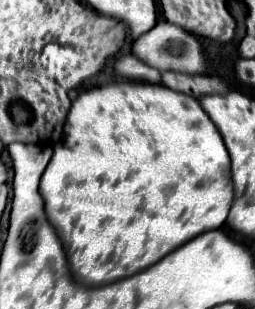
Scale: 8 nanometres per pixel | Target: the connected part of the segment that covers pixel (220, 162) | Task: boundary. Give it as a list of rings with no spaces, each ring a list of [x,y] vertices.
[[[132,81],[110,83],[110,85],[104,85],[104,87],[82,91],[78,95],[78,99],[72,103],[66,121],[68,121],[68,129],[64,131],[62,143],[58,143],[54,147],[52,161],[48,163],[48,167],[42,175],[42,181],[40,181],[40,193],[42,193],[44,203],[46,203],[48,221],[56,229],[56,233],[58,233],[58,237],[60,237],[64,249],[66,249],[68,265],[70,265],[70,271],[72,271],[76,282],[88,286],[112,283],[116,279],[126,277],[130,273],[130,269],[132,269],[132,275],[134,275],[134,273],[154,265],[158,259],[162,259],[164,255],[168,255],[176,247],[198,237],[200,233],[220,229],[224,225],[228,211],[230,211],[230,205],[232,205],[232,183],[230,183],[230,177],[226,177],[222,173],[222,169],[228,167],[230,157],[228,157],[226,145],[224,145],[216,125],[212,123],[208,113],[202,109],[198,97],[178,93],[178,91],[172,91],[164,85],[152,85],[152,83],[132,83]]]

